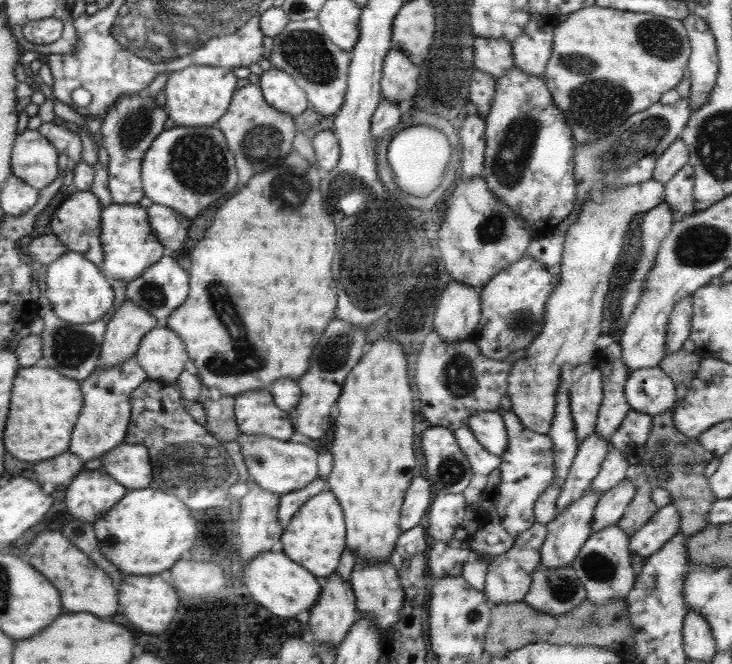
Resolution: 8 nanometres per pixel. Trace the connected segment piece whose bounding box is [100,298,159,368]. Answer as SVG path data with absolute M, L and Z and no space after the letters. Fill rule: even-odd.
M124 300L124 304L114 312L112 320L106 324L100 353L100 366L114 368L135 356L144 333L159 325L148 310Z

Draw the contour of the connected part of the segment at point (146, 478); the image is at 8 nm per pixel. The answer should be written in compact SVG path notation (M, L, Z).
M122 442L100 458L102 470L127 489L142 490L152 482L148 449L141 444Z

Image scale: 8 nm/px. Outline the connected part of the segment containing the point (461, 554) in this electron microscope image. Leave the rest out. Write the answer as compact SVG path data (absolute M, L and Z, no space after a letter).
M469 538L436 541L428 552L429 577L437 581L444 576L461 576L466 562L472 562L474 552L469 550Z

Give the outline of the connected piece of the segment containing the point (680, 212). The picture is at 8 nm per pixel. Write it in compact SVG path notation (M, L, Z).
M688 162L664 185L665 201L674 214L674 224L696 211L693 199L694 176L694 167Z

